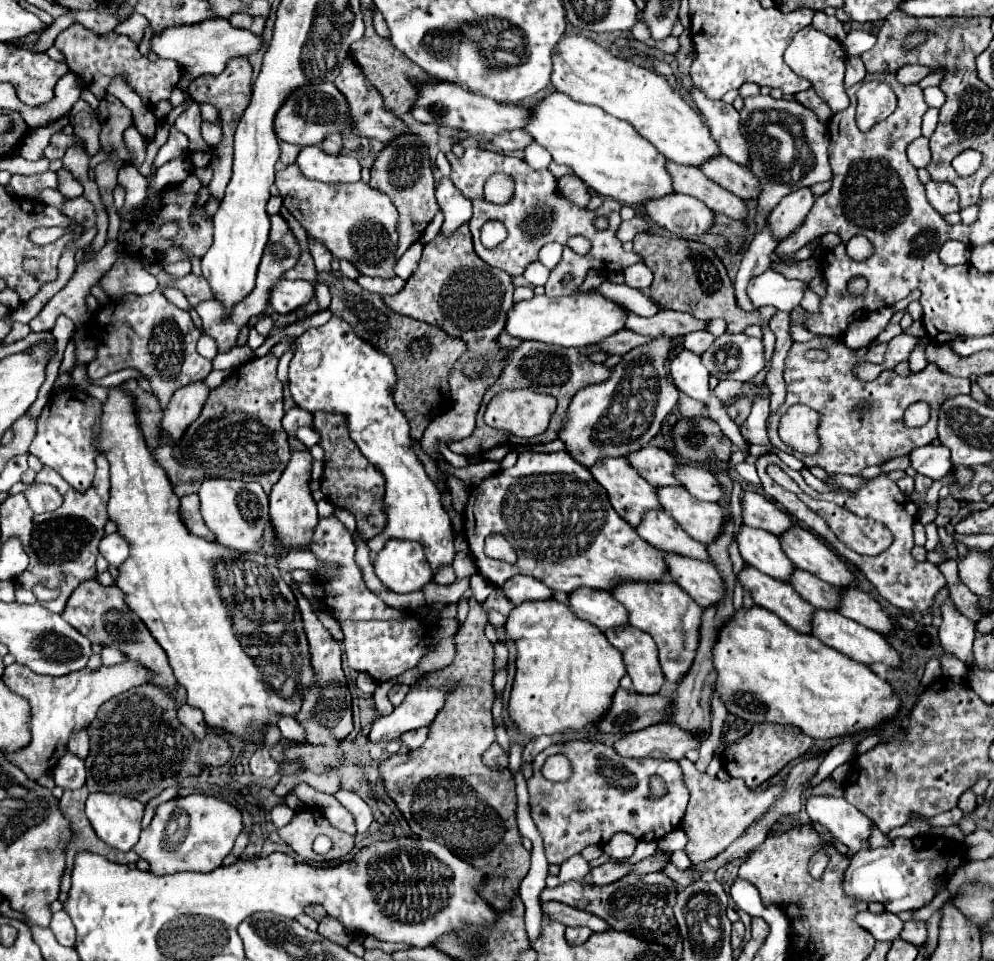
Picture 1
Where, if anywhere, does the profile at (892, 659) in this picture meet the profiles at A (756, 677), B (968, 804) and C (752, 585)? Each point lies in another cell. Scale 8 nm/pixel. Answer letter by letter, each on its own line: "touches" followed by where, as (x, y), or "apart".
A: touches (838, 650)
B: apart
C: touches (810, 621)

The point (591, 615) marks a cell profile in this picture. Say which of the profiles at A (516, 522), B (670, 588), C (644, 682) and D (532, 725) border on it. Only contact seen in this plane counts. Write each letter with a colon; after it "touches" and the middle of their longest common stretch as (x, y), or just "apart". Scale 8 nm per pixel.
A: touches (591, 588)
B: touches (622, 604)
C: touches (616, 628)
D: touches (585, 620)

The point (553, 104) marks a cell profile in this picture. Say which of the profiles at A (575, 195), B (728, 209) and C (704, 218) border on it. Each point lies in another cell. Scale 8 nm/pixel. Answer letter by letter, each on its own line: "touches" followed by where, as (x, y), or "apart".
A: touches (581, 179)
B: touches (670, 176)
C: touches (662, 196)

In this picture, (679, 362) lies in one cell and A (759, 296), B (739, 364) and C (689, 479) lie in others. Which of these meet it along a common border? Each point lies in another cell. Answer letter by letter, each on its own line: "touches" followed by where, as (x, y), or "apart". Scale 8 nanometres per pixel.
A: apart
B: touches (704, 365)
C: apart

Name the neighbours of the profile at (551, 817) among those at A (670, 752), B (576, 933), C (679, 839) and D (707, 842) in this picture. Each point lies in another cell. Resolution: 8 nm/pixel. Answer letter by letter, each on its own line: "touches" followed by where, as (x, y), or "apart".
A: touches (641, 758)
B: apart
C: touches (668, 833)
D: touches (688, 791)

